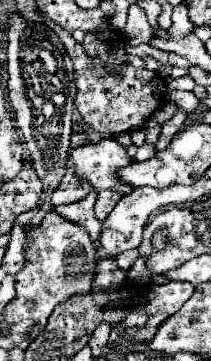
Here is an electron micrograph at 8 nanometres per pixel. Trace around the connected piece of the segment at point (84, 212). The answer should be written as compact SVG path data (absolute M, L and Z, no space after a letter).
M91 191L85 199L69 203L69 205L59 205L59 207L55 207L55 211L61 217L65 217L65 219L81 225L81 227L85 227L89 231L93 243L97 245L97 237L101 233L101 221L97 221L97 217L93 215L95 199L97 199L97 191Z

